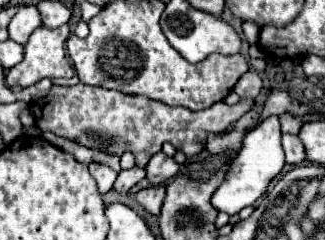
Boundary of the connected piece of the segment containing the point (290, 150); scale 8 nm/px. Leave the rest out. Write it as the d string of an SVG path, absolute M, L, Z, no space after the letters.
M283 135L283 149L285 149L285 157L287 157L287 163L289 165L299 165L303 161L307 161L305 157L305 149L303 149L303 143L299 141L297 135Z

